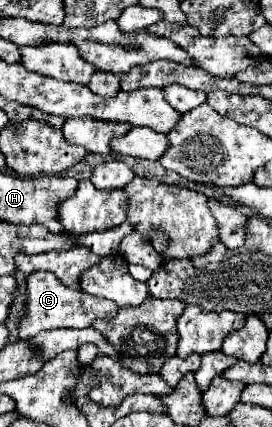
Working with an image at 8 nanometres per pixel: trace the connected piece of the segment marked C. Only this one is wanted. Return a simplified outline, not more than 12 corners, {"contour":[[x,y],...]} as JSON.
{"contour":[[50,272],[26,278],[22,340],[52,328],[88,328],[120,310],[66,288]]}

